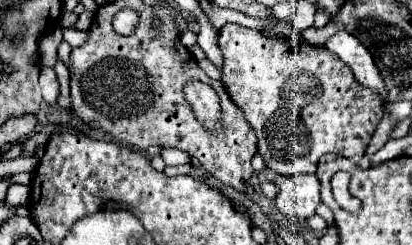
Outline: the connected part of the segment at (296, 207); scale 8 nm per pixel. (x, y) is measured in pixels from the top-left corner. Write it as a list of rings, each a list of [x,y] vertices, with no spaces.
[[[274,175],[272,183],[278,187],[276,207],[289,220],[297,219],[302,227],[314,215],[320,203],[320,181],[316,175]]]

